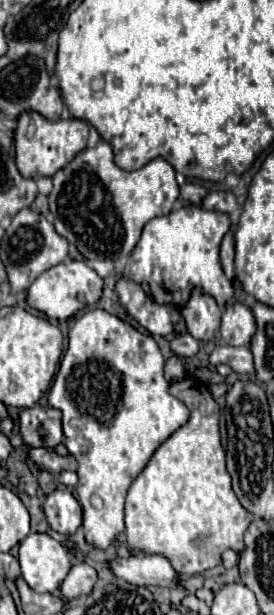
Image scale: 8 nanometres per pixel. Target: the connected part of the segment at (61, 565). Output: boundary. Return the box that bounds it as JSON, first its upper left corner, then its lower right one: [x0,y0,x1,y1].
[19,534,71,592]

